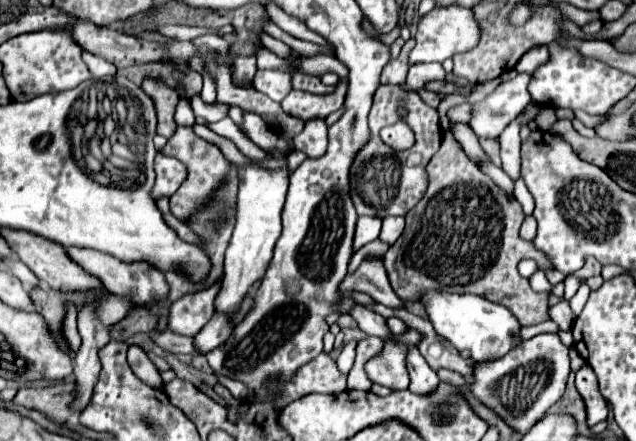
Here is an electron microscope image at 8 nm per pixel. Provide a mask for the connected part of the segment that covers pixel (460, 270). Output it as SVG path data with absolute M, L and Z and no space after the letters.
M452 124L448 126L438 154L428 164L430 184L424 198L416 204L414 210L406 214L404 234L390 246L386 252L384 266L390 278L394 292L404 302L420 302L424 290L442 290L442 292L472 292L484 296L490 302L506 306L516 314L522 326L532 326L550 320L548 316L548 292L534 292L526 278L518 274L518 262L522 258L532 258L532 254L542 254L534 242L520 238L522 226L522 206L500 190L470 158L464 154L462 144L454 138Z

